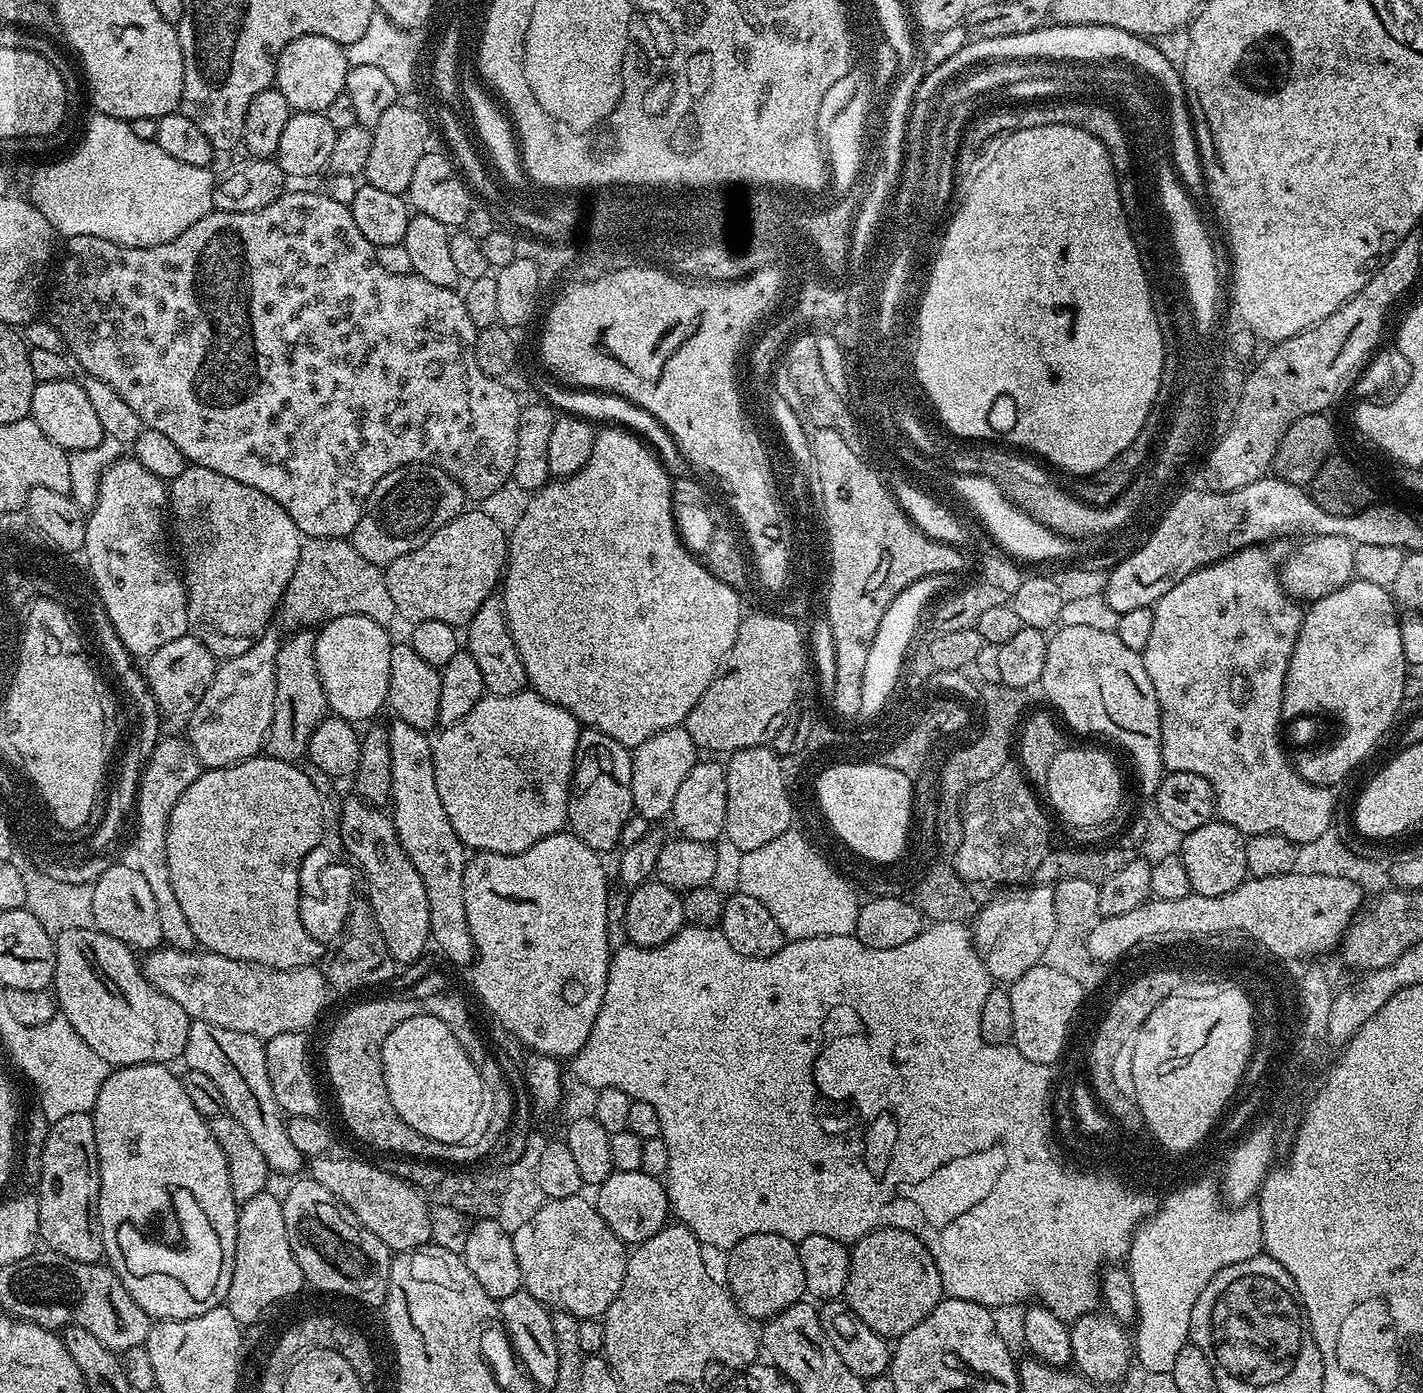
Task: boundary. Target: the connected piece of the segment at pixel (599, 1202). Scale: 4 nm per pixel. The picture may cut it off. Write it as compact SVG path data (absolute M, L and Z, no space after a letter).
M612 1171L595 1189L594 1203L598 1214L618 1234L625 1245L635 1246L654 1238L670 1220L668 1207L668 1189L657 1177L645 1172L618 1172Z

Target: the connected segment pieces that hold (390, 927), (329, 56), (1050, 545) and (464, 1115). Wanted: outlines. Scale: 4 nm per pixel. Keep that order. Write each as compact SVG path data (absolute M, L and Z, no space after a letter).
M351 798L340 808L340 840L344 843L344 848L360 863L360 868L364 871L364 876L368 879L368 897L367 903L370 905L370 914L376 919L378 930L382 930L382 938L386 938L386 946L390 950L392 959L397 965L412 964L424 952L424 947L429 947L432 931L430 930L430 902L426 898L426 886L422 886L422 878L418 878L418 870L414 870L414 862L410 862L410 858L406 858L406 850L402 850L402 842L398 842L398 834L396 827L392 821L391 815L387 811L381 810L379 807L367 804L365 800L359 798Z
M303 36L290 42L276 57L275 87L293 110L298 112L324 112L346 86L349 70L345 45L321 36Z
M957 475L952 481L954 481L952 486L956 489L957 494L972 507L972 512L980 519L981 526L997 540L993 541L1009 557L1015 558L1017 561L1035 562L1069 555L1057 531L1052 531L1046 525L1039 524L1038 521L1027 516L1020 508L1016 508L1000 492L993 481L988 481L986 477L964 475Z
M415 1016L394 1026L382 1046L379 1063L390 1102L406 1126L418 1130L421 1138L437 1144L462 1144L471 1137L468 1135L480 1116L480 1107L486 1104L484 1081L468 1057L468 1052L462 1050L458 1038L454 1038L446 1022L442 1022L439 1016Z

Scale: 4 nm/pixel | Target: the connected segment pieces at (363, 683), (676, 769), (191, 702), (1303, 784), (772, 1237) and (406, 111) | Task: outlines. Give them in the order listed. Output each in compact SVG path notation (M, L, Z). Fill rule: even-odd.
M342 616L334 617L327 621L316 632L316 665L318 666L318 678L322 682L322 690L326 690L326 702L328 703L329 709L335 715L341 716L343 720L351 720L353 722L361 722L360 720L371 721L373 718L371 716L376 716L380 712L380 707L383 709L385 707L386 701L388 699L388 687L390 686L390 650L392 649L394 640L393 637L388 637L389 629L385 625L379 624L376 621L372 621L370 617L364 616Z
M682 726L667 728L654 734L654 738L646 738L646 742L639 744L632 752L632 807L635 815L646 818L649 822L660 822L656 820L662 819L663 816L664 819L671 817L674 794L678 794L678 786L682 786L686 774L690 774L690 770L697 762L697 746L690 738L688 731Z
M189 634L174 638L174 642L166 642L166 646L158 646L158 650L154 650L152 655L147 657L145 664L142 668L143 675L148 681L149 690L152 691L159 711L165 717L168 715L187 718L198 706L198 702L202 702L216 673L218 660L198 637Z
M1279 540L1269 541L1267 546L1243 548L1240 552L1235 552L1233 556L1227 556L1225 560L1207 564L1206 567L1199 568L1194 574L1182 578L1182 582L1178 582L1178 586L1174 586L1166 594L1162 594L1162 598L1157 600L1152 608L1154 628L1150 630L1150 642L1146 642L1142 655L1146 674L1154 686L1154 694L1160 707L1160 746L1165 769L1168 772L1189 772L1206 778L1210 782L1213 794L1216 795L1215 815L1244 833L1245 837L1276 832L1280 836L1286 837L1287 840L1292 840L1298 846L1309 846L1316 838L1326 834L1328 828L1333 827L1332 815L1336 812L1336 804L1332 801L1333 789L1331 787L1323 784L1311 784L1296 773L1296 769L1292 767L1289 753L1287 751L1284 753L1285 745L1282 743L1282 717L1284 714L1282 698L1284 697L1286 670L1300 633L1302 619L1301 605L1292 599L1280 585L1278 569L1286 556L1285 544L1287 544L1285 541Z
M773 1232L750 1234L727 1253L728 1280L726 1287L737 1308L749 1321L767 1322L790 1306L805 1299L806 1278L802 1274L799 1247L793 1241Z
M394 103L390 110L382 113L382 118L378 118L375 128L372 129L370 159L364 167L363 179L370 186L378 186L378 190L404 196L410 186L410 178L414 178L418 158L422 158L429 148L427 118L408 104Z

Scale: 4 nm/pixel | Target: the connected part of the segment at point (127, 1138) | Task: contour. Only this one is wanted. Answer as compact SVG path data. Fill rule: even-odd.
M126 1064L109 1071L106 1082L102 1082L102 1090L98 1090L96 1106L90 1113L94 1122L94 1138L98 1142L100 1197L96 1203L96 1214L100 1221L106 1264L116 1273L122 1286L130 1290L134 1302L138 1302L138 1306L142 1306L142 1310L146 1310L146 1314L157 1321L194 1318L198 1314L206 1314L206 1310L221 1307L227 1301L238 1238L238 1205L230 1190L226 1156L214 1138L211 1123L202 1114L198 1114L198 1110L194 1110L193 1103L186 1095L183 1079L179 1075L175 1076L170 1069L168 1064Z

